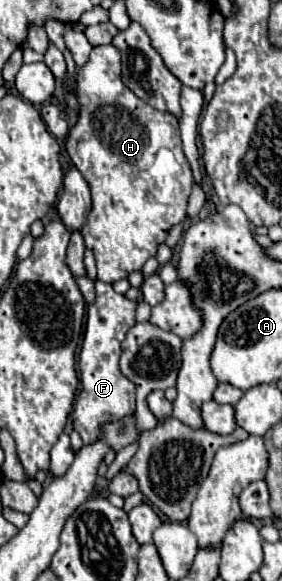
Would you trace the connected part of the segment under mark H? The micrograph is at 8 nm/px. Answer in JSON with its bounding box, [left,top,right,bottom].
[65,44,193,284]

